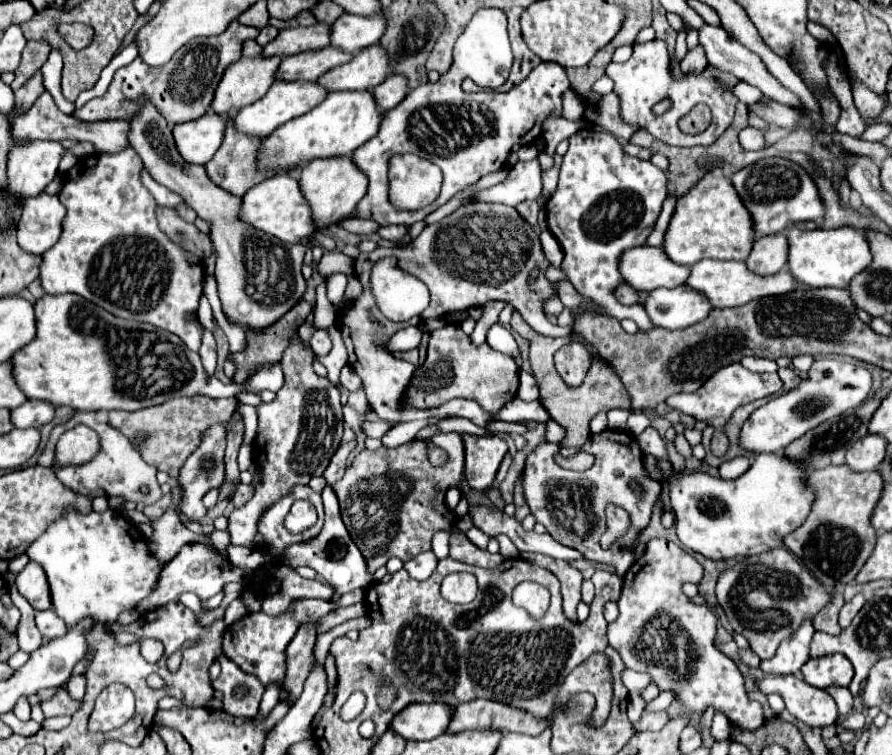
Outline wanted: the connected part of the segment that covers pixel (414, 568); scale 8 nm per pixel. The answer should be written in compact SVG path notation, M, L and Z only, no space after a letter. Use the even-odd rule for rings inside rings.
M433 551L421 553L403 565L403 568L409 571L409 575L419 581L429 578L431 573L435 571L435 567L437 567L437 557Z

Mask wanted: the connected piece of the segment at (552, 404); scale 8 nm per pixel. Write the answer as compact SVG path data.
M513 311L511 327L523 339L529 341L529 361L531 361L531 369L533 369L533 375L535 375L537 385L539 385L539 401L543 403L543 407L547 409L547 413L551 415L551 419L555 419L565 429L565 437L561 441L563 447L575 447L575 449L581 447L587 441L589 421L597 413L607 413L611 409L627 409L627 411L633 411L631 409L629 393L625 391L625 387L623 387L619 375L615 373L615 369L605 359L593 357L593 363L589 367L589 373L587 373L585 383L581 387L571 389L571 387L567 387L563 383L563 379L559 377L559 373L555 371L555 365L553 365L555 351L559 347L571 343L571 337L545 337L545 335L539 335L537 331L533 331L527 325L527 321L519 315L519 311Z

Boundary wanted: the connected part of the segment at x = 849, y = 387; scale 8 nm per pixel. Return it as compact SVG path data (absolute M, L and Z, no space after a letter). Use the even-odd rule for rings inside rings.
M817 359L799 387L767 401L763 407L751 413L741 429L741 447L759 453L783 451L791 441L803 437L811 427L841 415L843 411L857 407L871 393L871 373L863 365L843 363L837 359Z

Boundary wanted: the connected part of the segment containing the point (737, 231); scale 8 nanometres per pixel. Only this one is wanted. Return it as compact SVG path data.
M721 167L707 171L691 191L687 191L677 201L677 209L665 233L663 249L671 261L679 265L693 265L701 259L735 259L745 261L753 247L755 229L751 223L751 213L739 199L731 179L725 177Z

